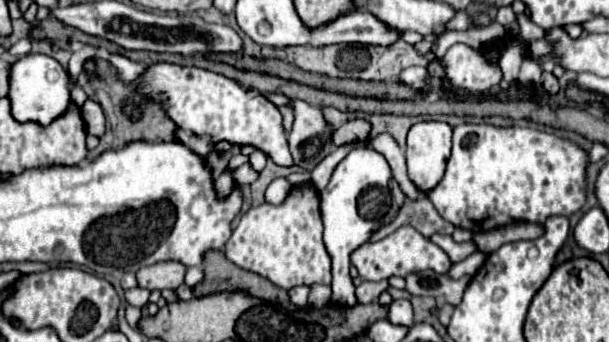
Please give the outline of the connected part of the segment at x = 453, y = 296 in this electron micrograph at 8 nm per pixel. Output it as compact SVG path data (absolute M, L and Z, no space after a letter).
M425 270L419 274L407 276L407 290L415 296L443 298L445 302L457 306L463 298L463 292L465 292L469 280L471 280L471 276L463 276L459 280L453 280L449 276L435 274L433 270Z

